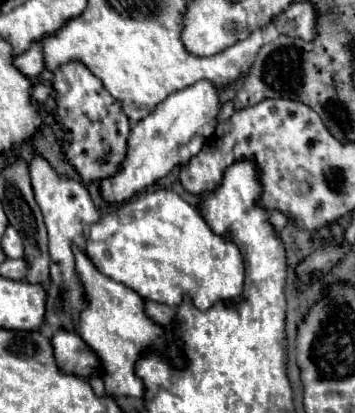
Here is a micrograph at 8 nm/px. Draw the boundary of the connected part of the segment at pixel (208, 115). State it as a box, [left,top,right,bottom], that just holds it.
[100,79,218,203]

